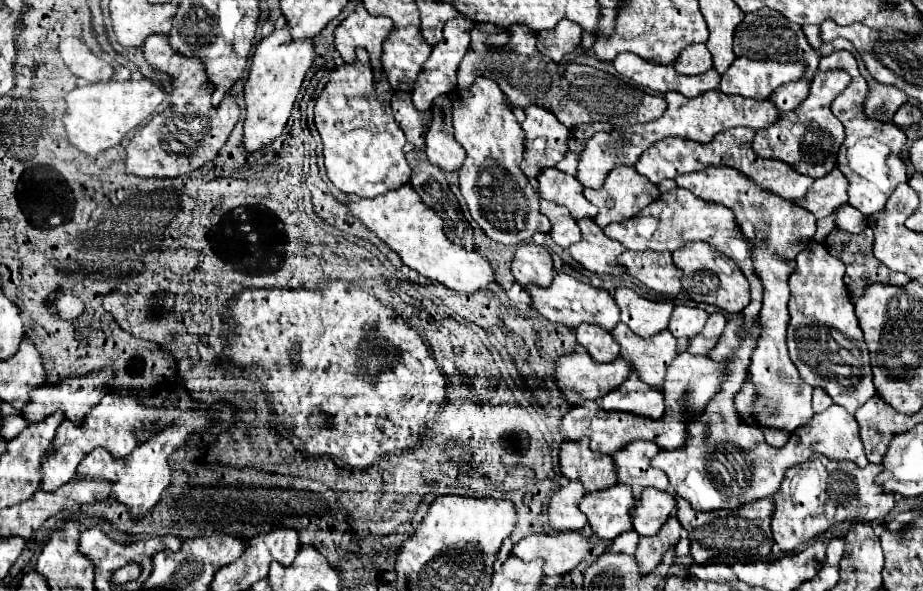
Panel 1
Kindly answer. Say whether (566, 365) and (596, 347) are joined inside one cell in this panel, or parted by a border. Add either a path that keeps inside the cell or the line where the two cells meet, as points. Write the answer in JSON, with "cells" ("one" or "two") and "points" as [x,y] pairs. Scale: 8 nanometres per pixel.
{"cells":"two","points":[[579,348],[585,349],[587,354],[598,363],[609,363],[619,357]]}

